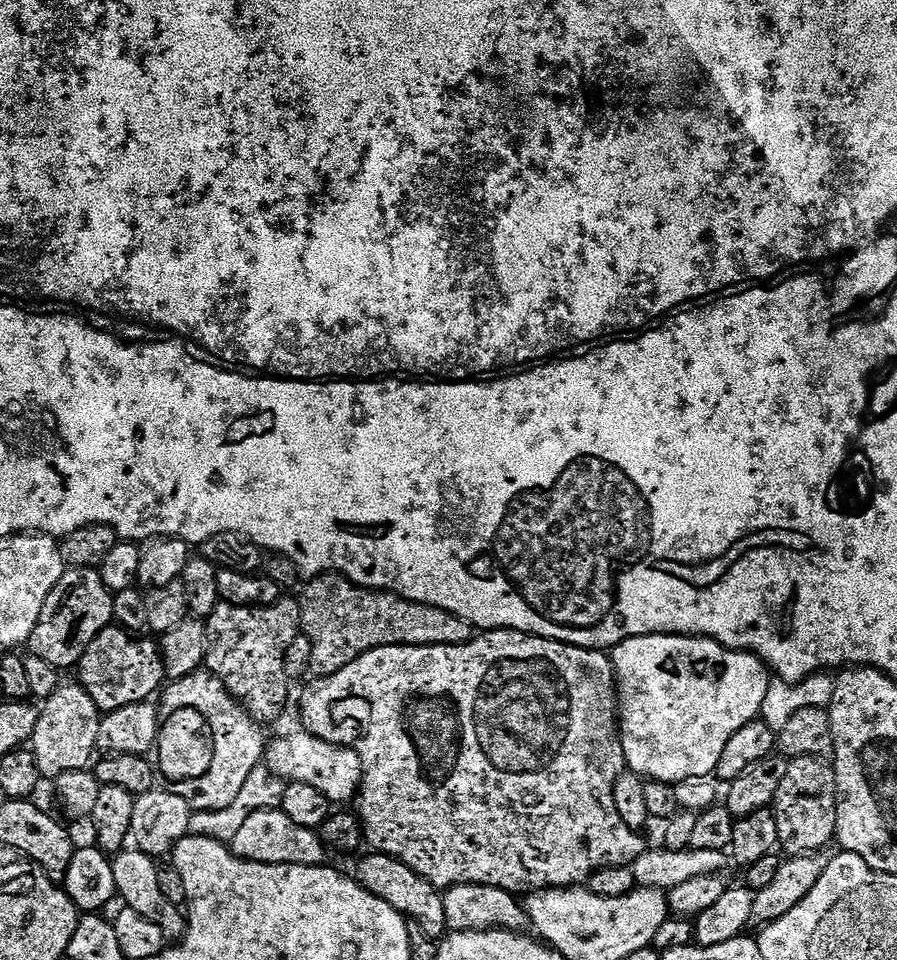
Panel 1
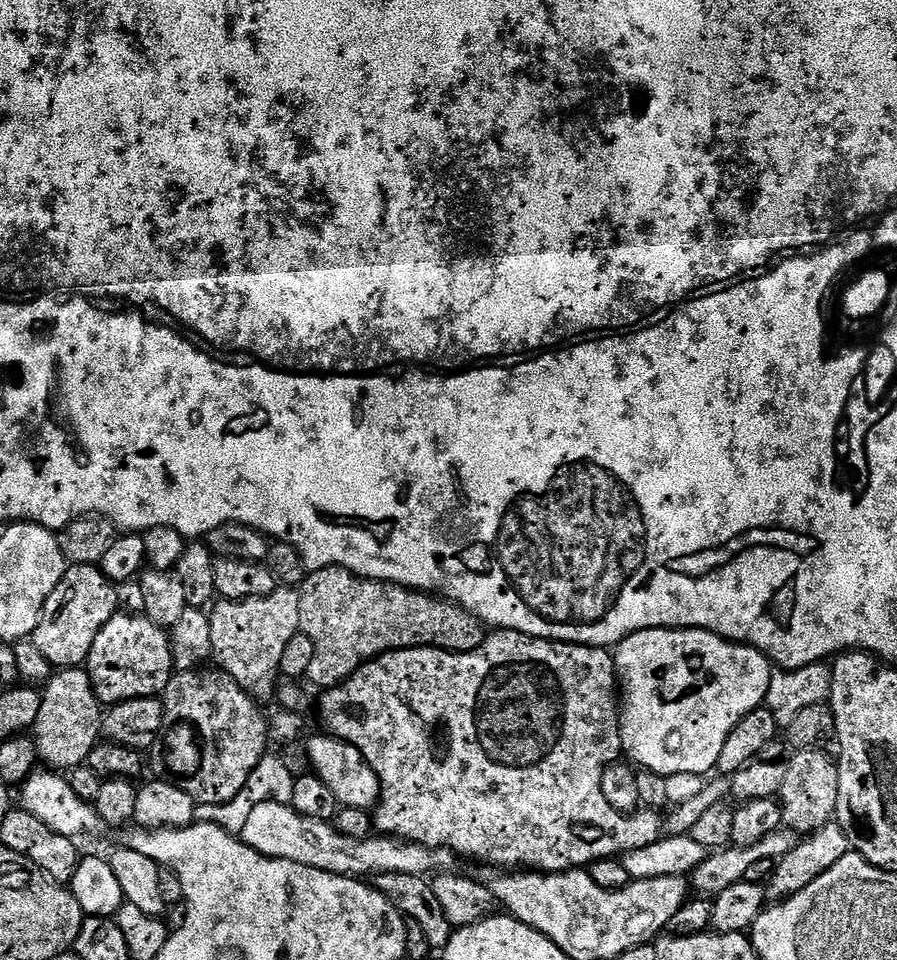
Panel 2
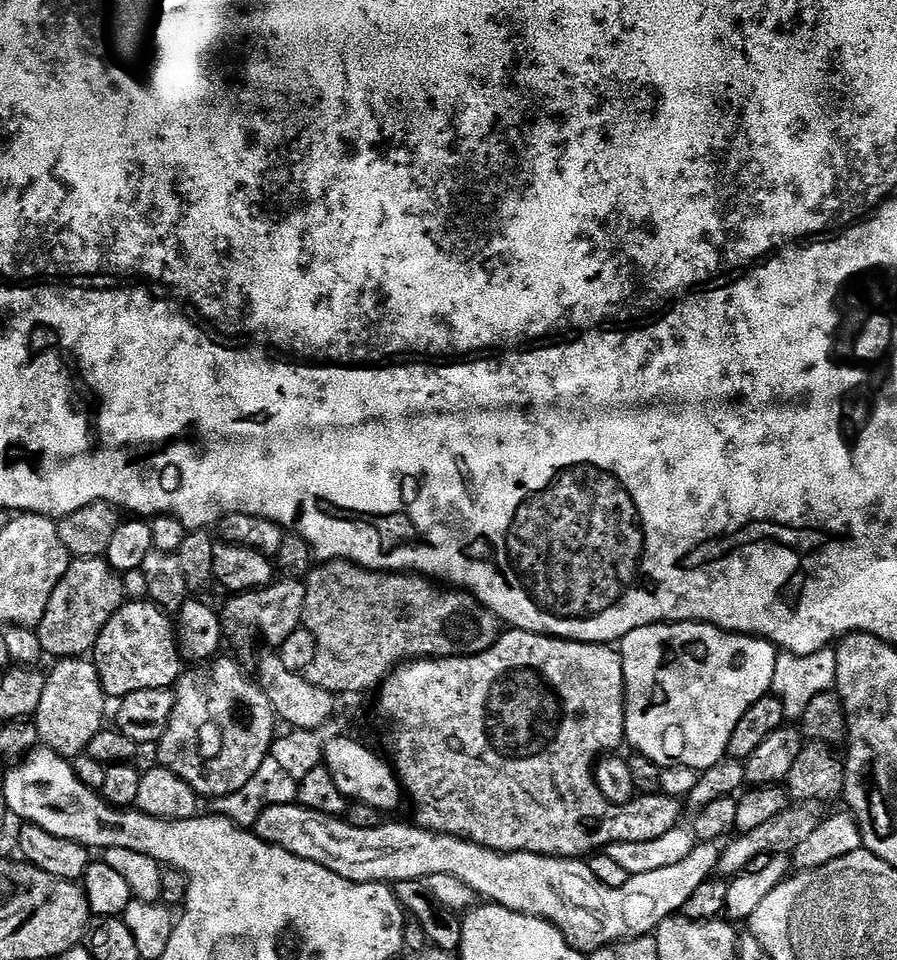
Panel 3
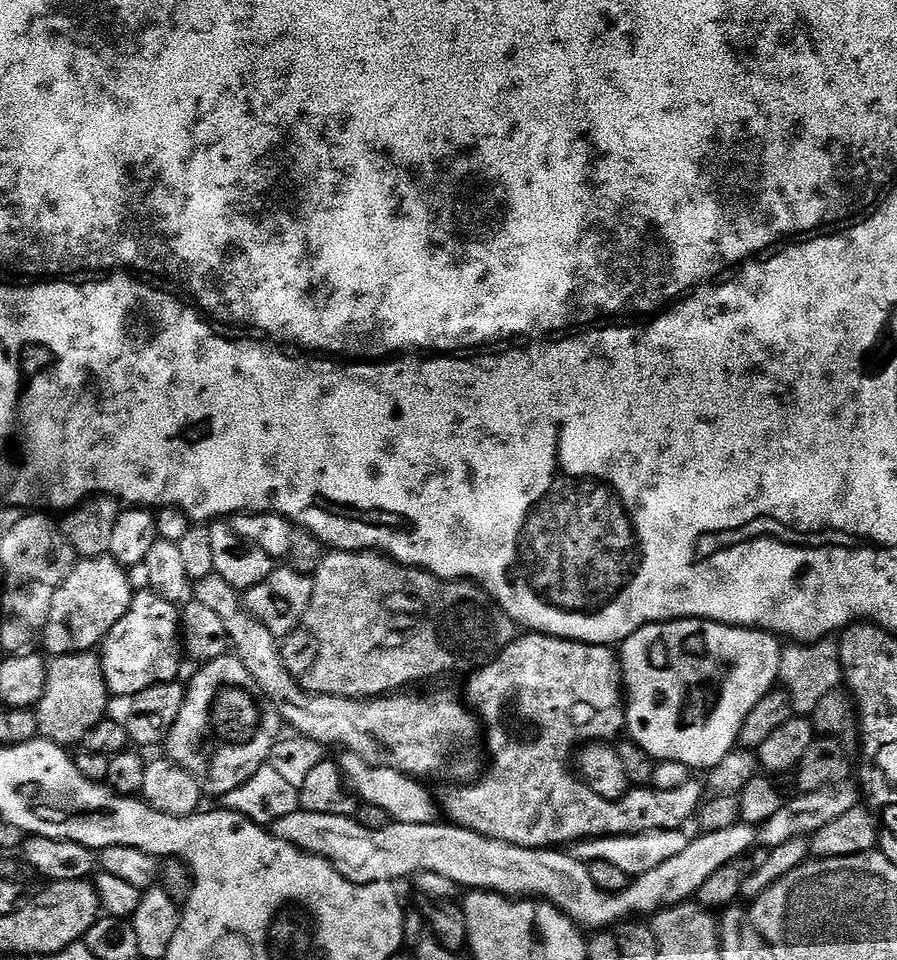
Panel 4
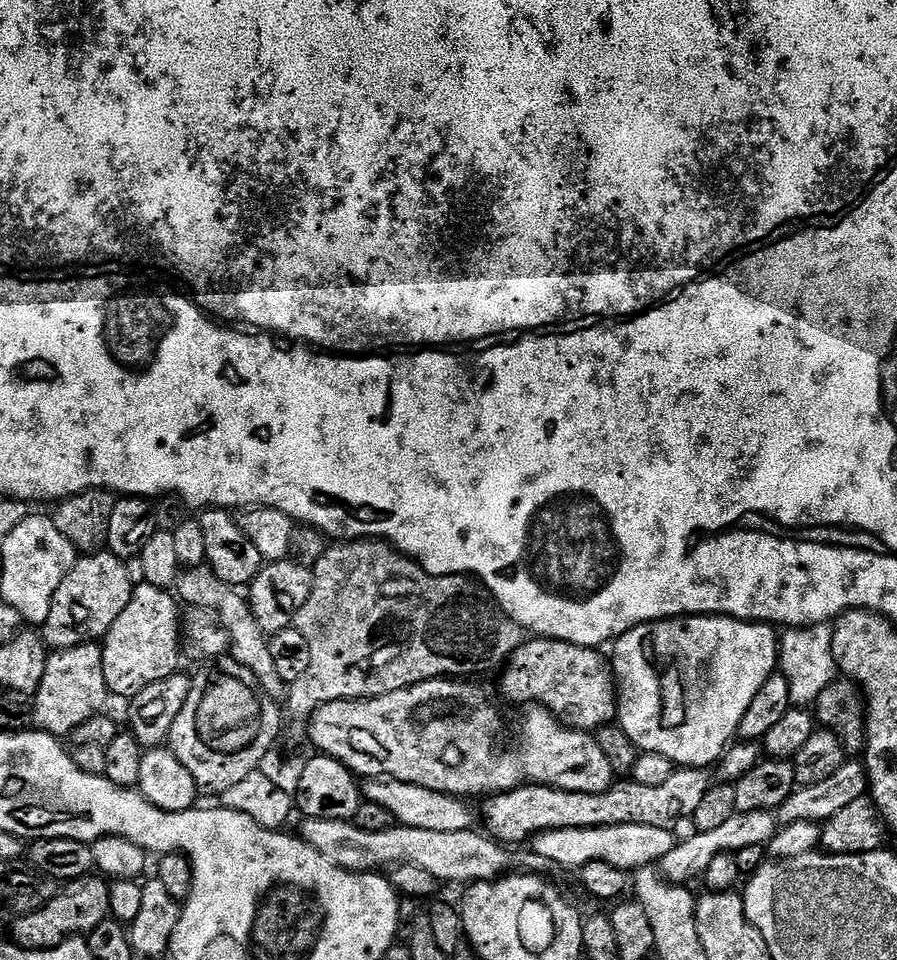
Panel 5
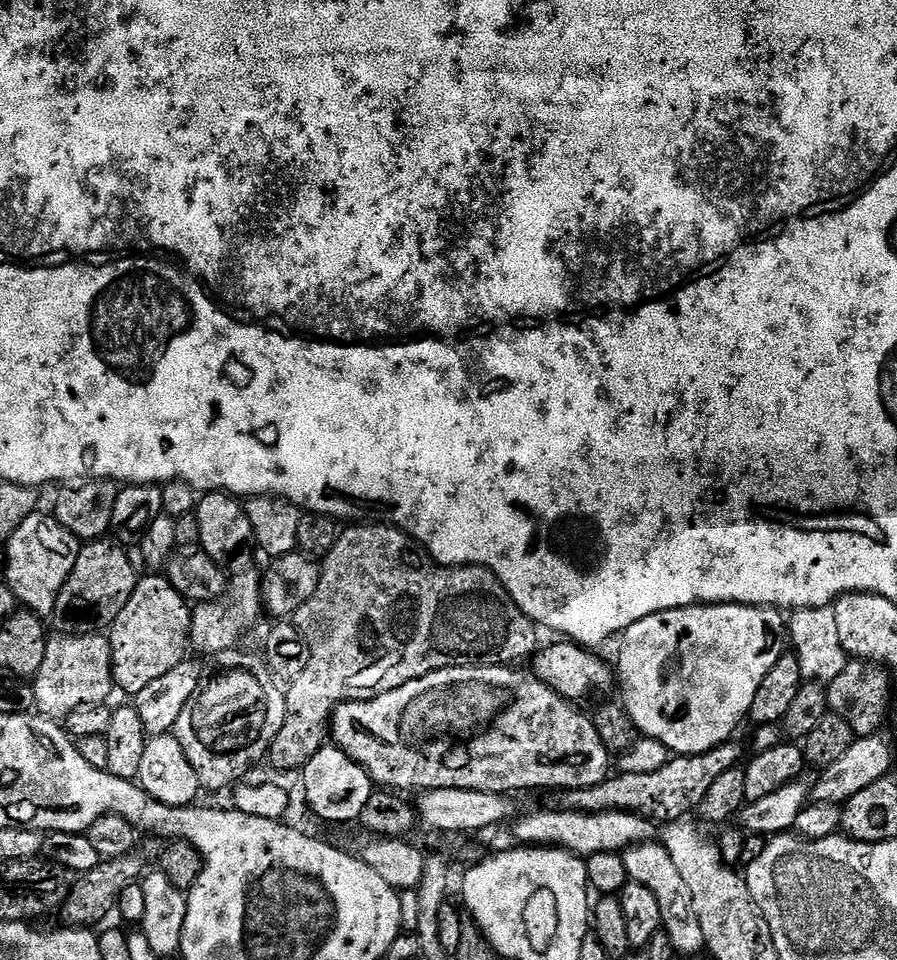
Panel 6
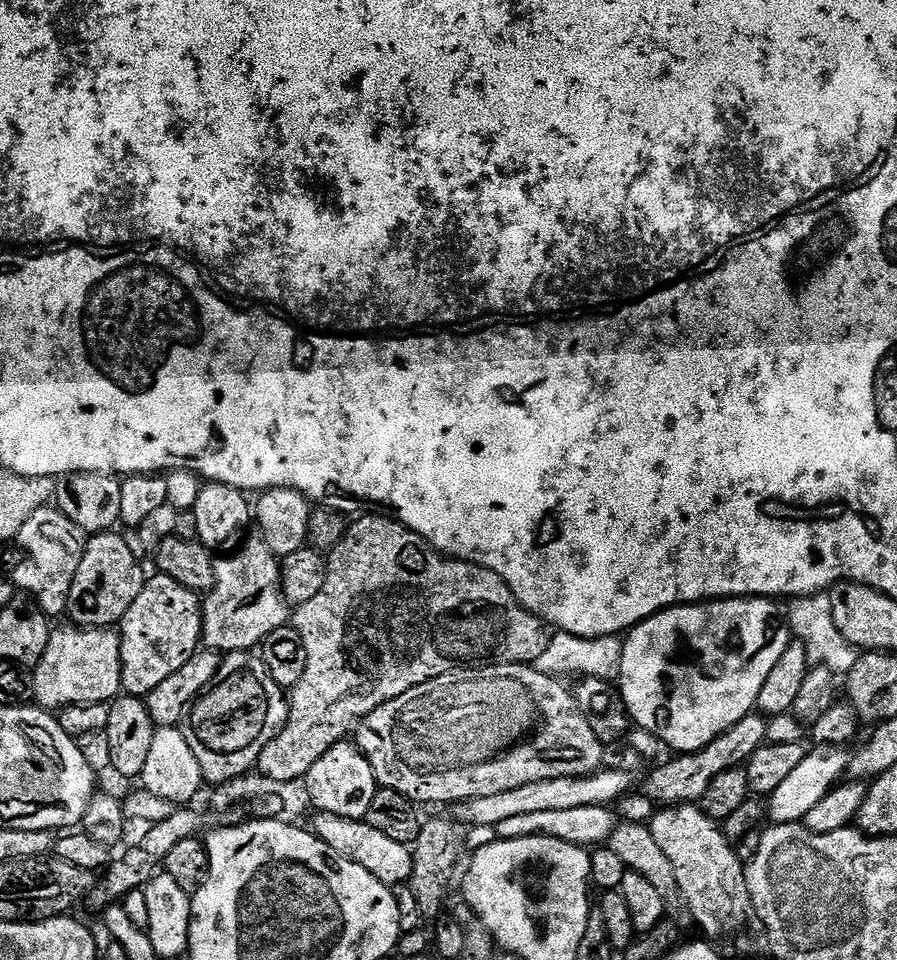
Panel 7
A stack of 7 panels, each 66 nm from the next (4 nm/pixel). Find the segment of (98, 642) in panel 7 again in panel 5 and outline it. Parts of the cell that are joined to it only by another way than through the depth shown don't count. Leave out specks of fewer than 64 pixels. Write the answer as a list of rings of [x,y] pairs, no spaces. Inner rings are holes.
[[[89,642],[79,644],[73,648],[61,648],[53,651],[46,662],[46,674],[42,674],[42,686],[38,686],[34,697],[34,720],[39,727],[57,738],[71,737],[72,731],[82,722],[86,722],[94,716],[101,715],[105,711],[104,703],[110,700],[106,674],[102,664],[104,649],[99,643]]]

